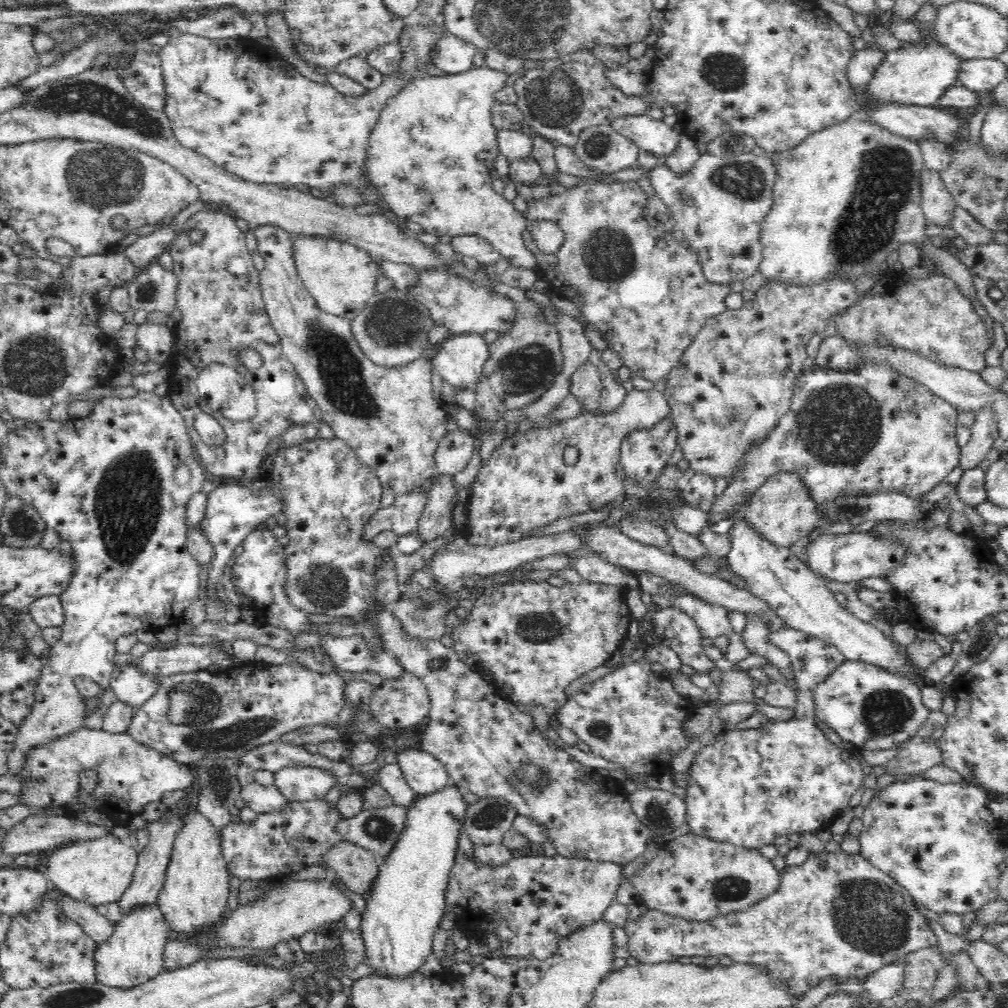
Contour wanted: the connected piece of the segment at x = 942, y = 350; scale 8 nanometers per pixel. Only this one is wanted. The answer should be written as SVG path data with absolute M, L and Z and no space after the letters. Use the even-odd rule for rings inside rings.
M944 275L902 284L898 291L890 291L890 298L884 298L882 295L873 297L867 292L861 301L847 307L843 313L836 316L836 327L845 339L861 340L866 344L877 342L877 335L881 333L890 344L915 350L946 366L972 372L978 372L986 366L984 352L989 348L989 344L984 321L974 311L970 300L960 293L954 281Z

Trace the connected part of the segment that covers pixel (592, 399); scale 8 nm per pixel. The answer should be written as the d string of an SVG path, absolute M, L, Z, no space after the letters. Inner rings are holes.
M589 360L570 376L570 396L580 403L580 410L604 416L610 413L601 406L602 381L599 368Z

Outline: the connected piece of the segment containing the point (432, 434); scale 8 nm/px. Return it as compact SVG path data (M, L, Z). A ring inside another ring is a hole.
M267 224L258 225L255 228L255 235L257 236L257 251L259 252L260 257L265 261L265 267L261 271L261 287L267 313L271 318L271 323L273 324L275 331L279 334L283 353L294 365L298 376L305 384L305 389L306 392L308 392L308 395L310 395L321 408L322 419L335 431L335 436L345 440L350 445L350 448L356 452L358 459L371 469L371 472L380 480L381 488L388 488L394 492L395 499L398 498L398 496L404 496L419 489L424 480L430 479L437 472L435 470L435 454L438 450L439 440L447 433L446 418L448 412L440 408L440 402L436 401L433 395L431 381L432 373L430 373L432 362L428 361L426 355L423 354L418 360L414 360L414 362L407 364L405 367L392 367L391 369L386 369L386 367L374 365L374 363L364 355L362 349L359 347L358 341L354 338L350 326L351 321L339 316L328 315L320 311L316 306L314 299L306 290L304 283L298 278L298 275L294 270L294 260L291 259L290 233L276 225Z

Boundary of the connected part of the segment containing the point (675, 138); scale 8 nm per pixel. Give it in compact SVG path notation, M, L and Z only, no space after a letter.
M646 115L626 116L614 120L612 127L657 159L672 156L679 150L682 133L664 124L663 120Z

